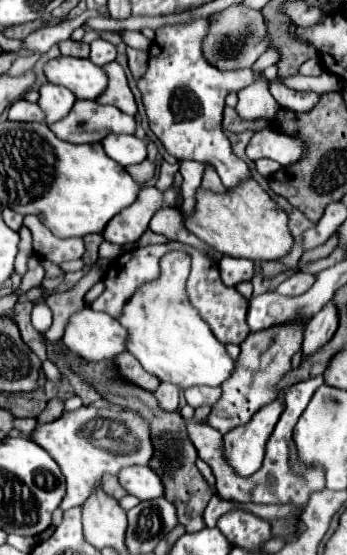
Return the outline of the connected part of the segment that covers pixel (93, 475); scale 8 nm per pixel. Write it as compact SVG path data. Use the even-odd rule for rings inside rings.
M81 406L65 412L57 422L39 424L33 440L49 450L67 478L67 496L61 502L63 510L83 504L93 490L103 486L105 474L117 476L125 466L149 466L155 452L149 422L139 412L123 408Z

